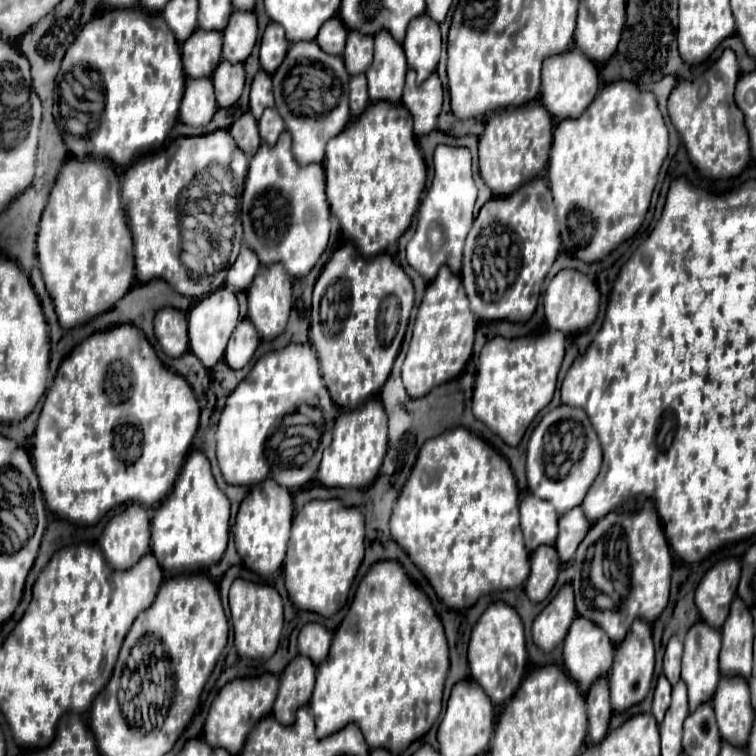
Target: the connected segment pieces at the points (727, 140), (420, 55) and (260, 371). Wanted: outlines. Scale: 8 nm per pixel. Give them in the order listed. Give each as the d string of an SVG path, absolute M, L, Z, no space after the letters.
M731 49L711 65L703 79L677 83L669 97L669 119L675 125L691 163L709 179L737 177L750 163L749 139L743 127L743 113L735 107L733 89L739 79L737 57Z
M429 15L413 19L411 27L407 29L407 39L403 41L403 51L409 69L417 71L419 81L427 79L435 71L441 55L439 25Z
M287 345L281 351L271 351L263 355L249 375L239 383L239 387L227 397L217 425L217 463L223 479L229 485L257 485L263 479L275 475L275 481L289 489L301 489L307 485L315 471L319 469L319 459L323 449L331 443L331 429L339 415L323 383L319 361L311 345Z

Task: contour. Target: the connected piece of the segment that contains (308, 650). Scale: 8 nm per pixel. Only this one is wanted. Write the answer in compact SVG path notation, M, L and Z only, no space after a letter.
M307 623L301 633L299 633L299 653L309 657L315 665L319 665L327 653L329 653L329 645L331 645L333 633L317 623Z

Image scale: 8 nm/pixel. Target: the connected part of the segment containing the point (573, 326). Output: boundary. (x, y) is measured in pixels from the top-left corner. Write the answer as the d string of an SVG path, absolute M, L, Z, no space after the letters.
M563 269L551 279L551 283L545 291L545 297L543 297L543 307L545 307L547 325L551 329L561 331L565 335L575 335L575 333L589 329L593 325L593 321L597 319L599 291L597 291L595 283L587 275L583 275L581 271Z

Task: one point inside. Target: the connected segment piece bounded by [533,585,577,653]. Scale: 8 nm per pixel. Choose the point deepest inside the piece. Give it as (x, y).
(551, 626)

